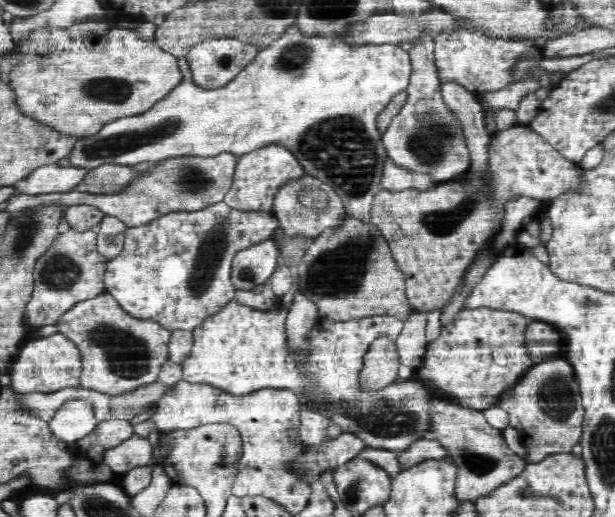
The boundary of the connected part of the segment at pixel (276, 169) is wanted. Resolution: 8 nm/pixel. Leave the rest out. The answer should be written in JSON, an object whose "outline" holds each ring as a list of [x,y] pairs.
{"outline":[[[267,145],[251,151],[247,155],[238,157],[237,169],[231,189],[224,199],[224,203],[237,210],[273,211],[276,190],[285,182],[299,179],[305,175],[304,168],[293,156],[293,153],[283,145]]]}

